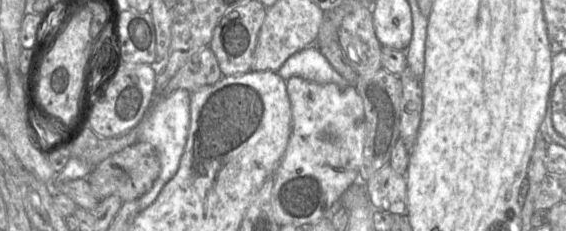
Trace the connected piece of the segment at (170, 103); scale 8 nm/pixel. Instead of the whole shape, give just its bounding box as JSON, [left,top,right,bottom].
[137,89,190,211]

